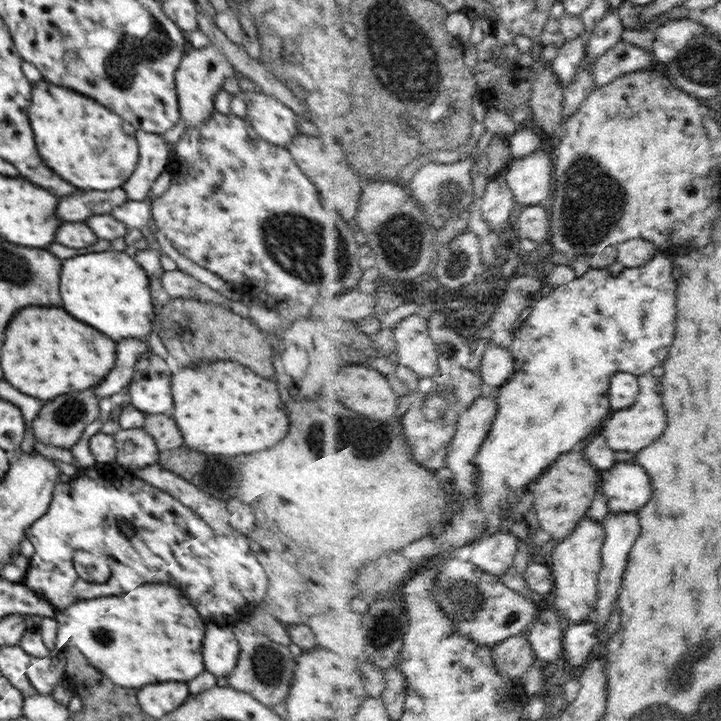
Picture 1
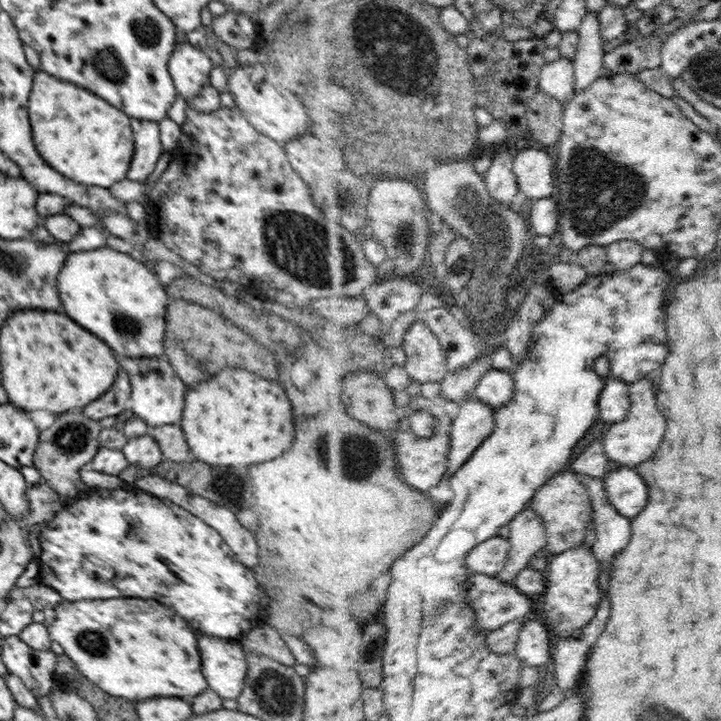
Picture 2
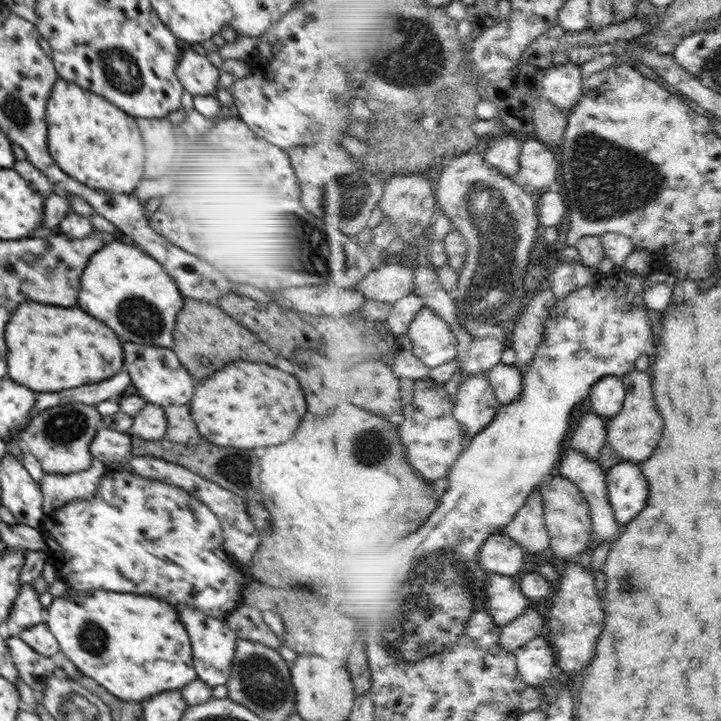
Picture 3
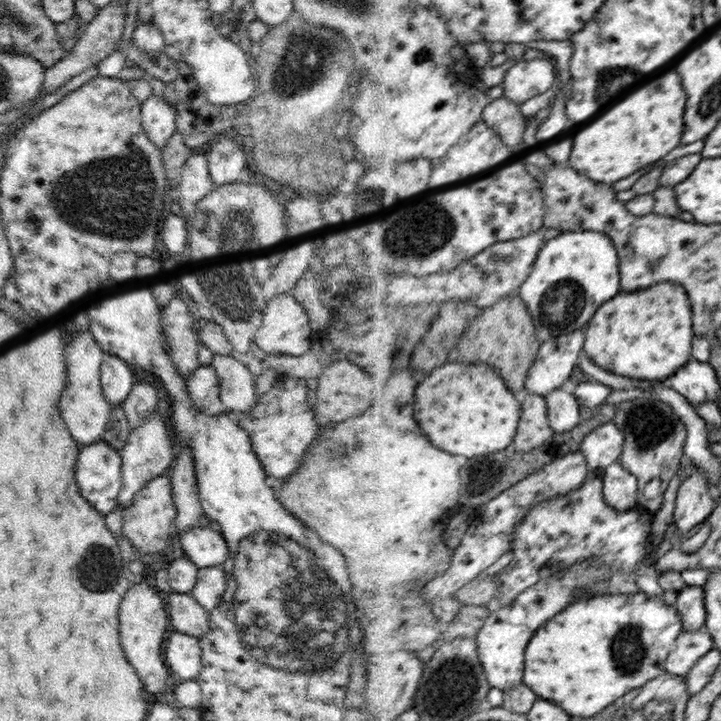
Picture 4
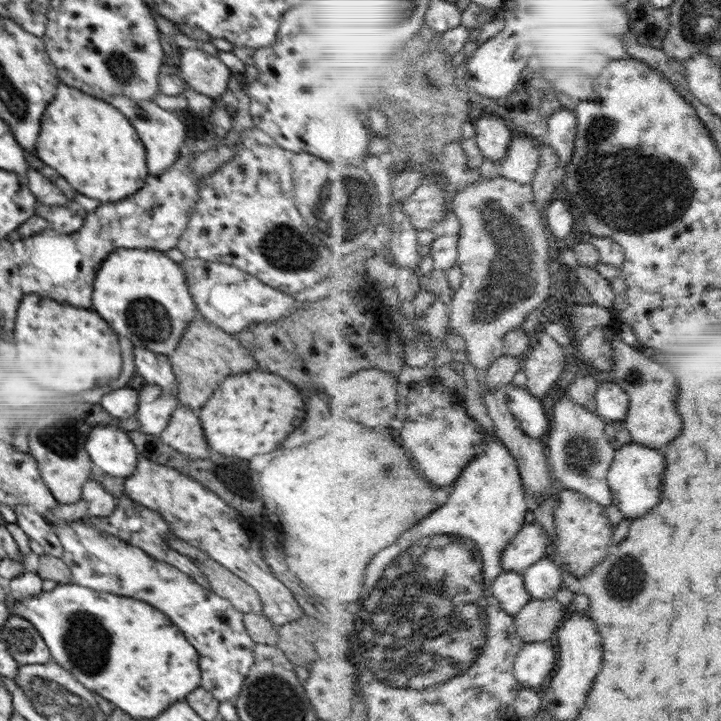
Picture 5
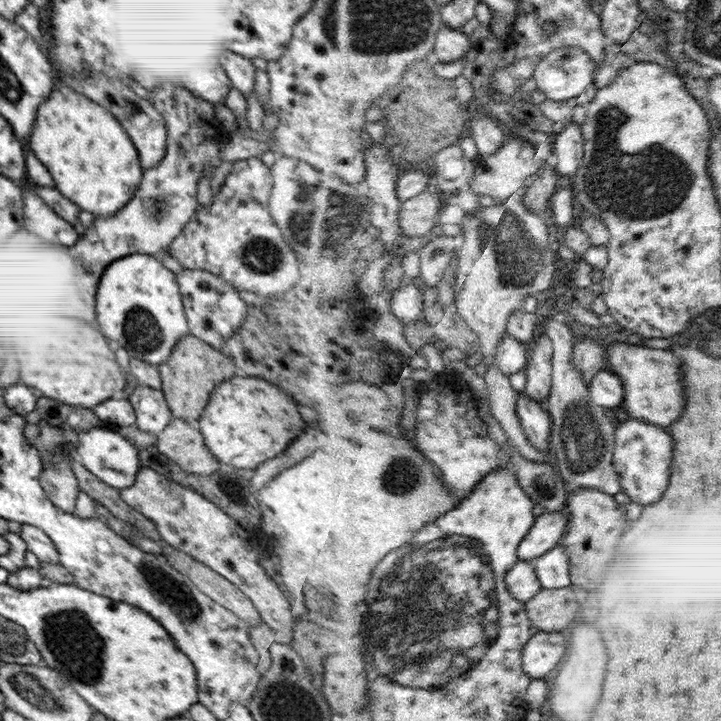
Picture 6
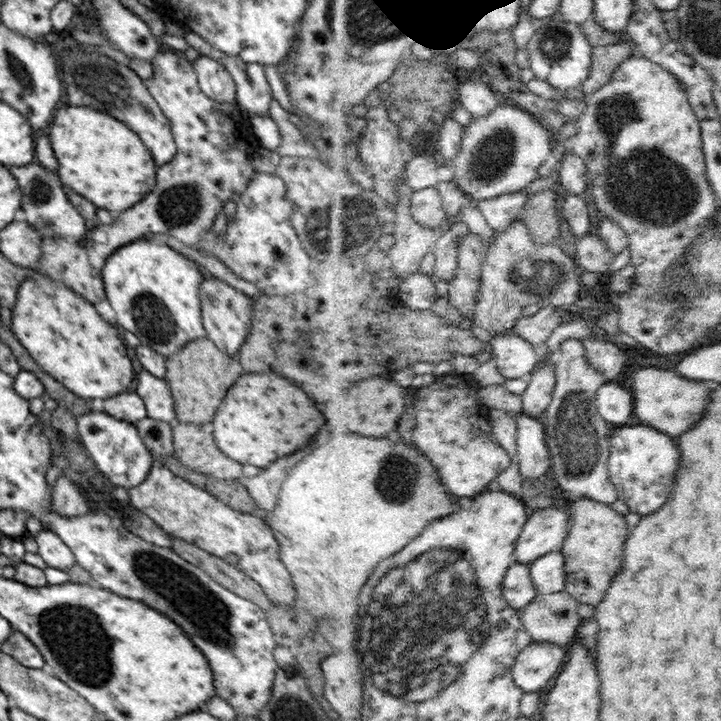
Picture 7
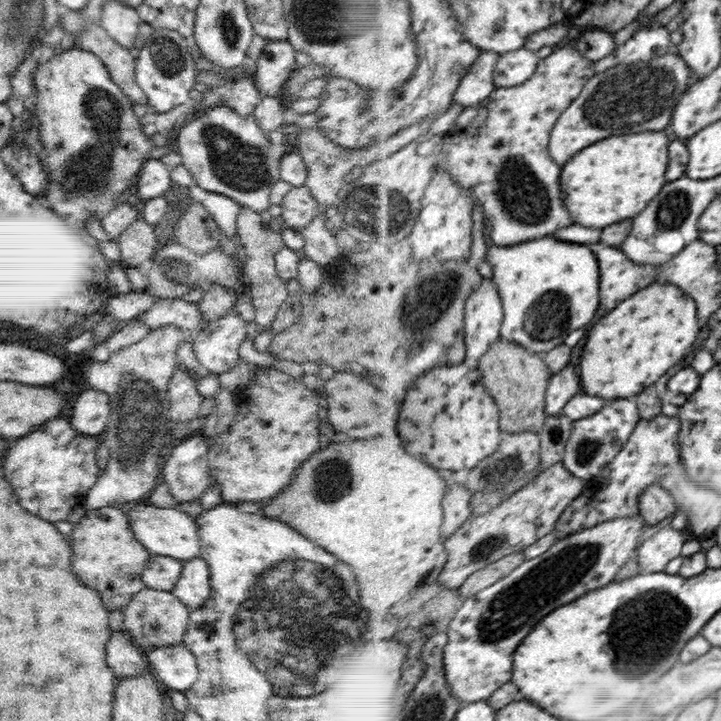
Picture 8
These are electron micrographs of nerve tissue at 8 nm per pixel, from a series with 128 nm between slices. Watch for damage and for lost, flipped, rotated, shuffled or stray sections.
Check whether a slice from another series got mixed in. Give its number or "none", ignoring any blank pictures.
none

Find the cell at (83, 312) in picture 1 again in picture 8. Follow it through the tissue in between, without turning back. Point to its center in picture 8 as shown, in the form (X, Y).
(550, 286)

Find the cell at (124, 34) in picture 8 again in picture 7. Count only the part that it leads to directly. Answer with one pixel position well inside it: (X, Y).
(615, 8)

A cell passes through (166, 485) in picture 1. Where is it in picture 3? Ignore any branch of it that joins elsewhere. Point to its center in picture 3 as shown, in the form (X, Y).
(240, 539)

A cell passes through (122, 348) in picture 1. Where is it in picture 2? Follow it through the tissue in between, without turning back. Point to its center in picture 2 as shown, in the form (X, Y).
(116, 402)

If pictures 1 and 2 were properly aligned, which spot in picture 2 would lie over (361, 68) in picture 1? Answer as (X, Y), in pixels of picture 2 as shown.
(353, 60)

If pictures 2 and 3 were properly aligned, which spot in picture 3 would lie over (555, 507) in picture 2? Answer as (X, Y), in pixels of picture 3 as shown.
(553, 505)

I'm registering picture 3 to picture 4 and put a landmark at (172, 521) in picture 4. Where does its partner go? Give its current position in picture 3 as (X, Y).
(549, 530)

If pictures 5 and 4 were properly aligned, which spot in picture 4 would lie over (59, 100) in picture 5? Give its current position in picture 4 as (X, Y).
(669, 87)

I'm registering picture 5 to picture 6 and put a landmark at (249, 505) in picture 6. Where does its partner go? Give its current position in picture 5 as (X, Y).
(253, 496)

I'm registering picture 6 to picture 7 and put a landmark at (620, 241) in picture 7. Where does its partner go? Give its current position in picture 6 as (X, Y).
(604, 226)

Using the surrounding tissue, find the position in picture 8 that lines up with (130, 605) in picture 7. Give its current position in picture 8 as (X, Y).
(593, 596)

